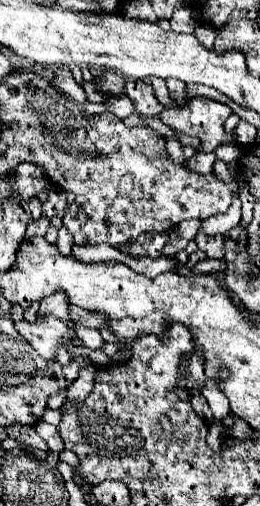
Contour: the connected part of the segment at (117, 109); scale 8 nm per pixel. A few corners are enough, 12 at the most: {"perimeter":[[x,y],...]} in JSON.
{"perimeter":[[126,94],[105,104],[86,101],[88,115],[113,113],[122,119],[135,113]]}

